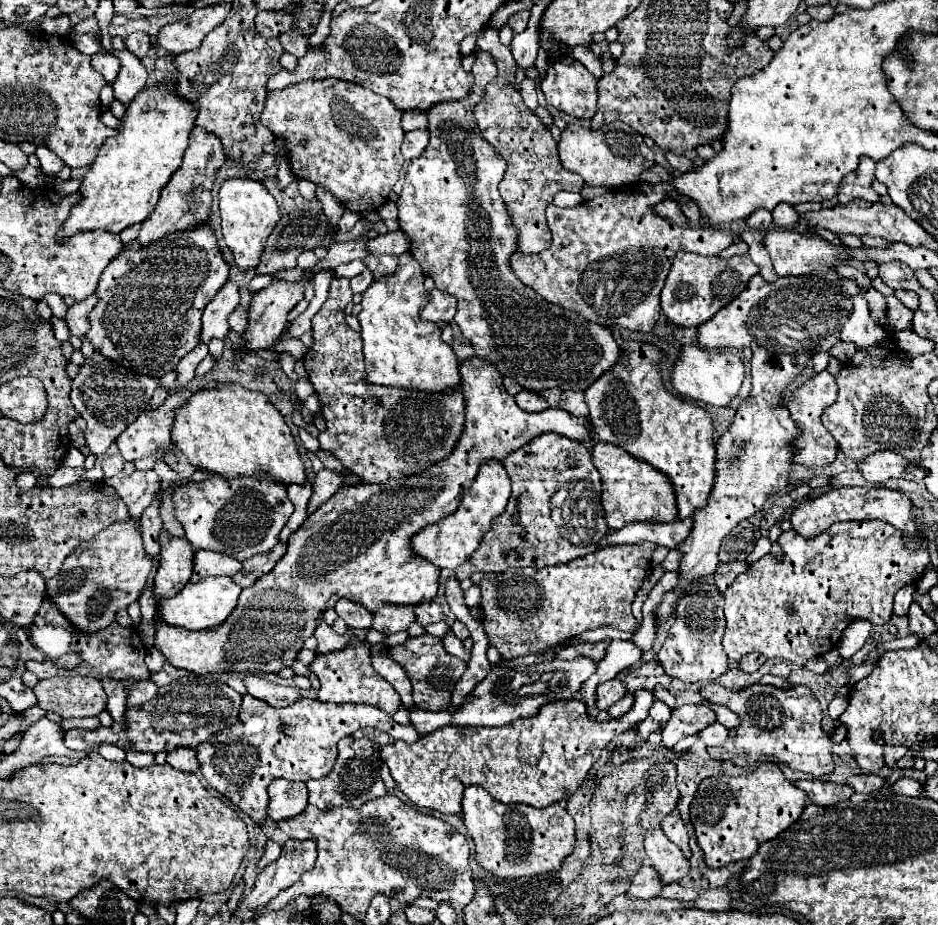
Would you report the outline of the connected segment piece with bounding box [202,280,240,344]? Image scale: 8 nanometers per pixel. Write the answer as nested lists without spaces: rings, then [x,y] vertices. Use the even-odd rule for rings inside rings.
[[[228,280],[218,296],[206,306],[206,312],[202,316],[202,344],[208,344],[212,338],[224,338],[230,330],[228,326],[228,314],[234,312],[234,308],[240,304],[240,290],[238,284]]]

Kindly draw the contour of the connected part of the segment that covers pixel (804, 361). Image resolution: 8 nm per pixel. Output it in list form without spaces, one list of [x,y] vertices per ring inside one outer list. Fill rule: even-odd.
[[[828,270],[828,272],[812,272],[806,276],[780,276],[776,282],[766,282],[762,278],[762,274],[756,274],[750,278],[750,284],[746,286],[746,290],[742,292],[742,296],[738,296],[738,300],[732,300],[726,308],[722,308],[722,312],[718,312],[718,316],[714,316],[714,320],[708,320],[706,324],[702,324],[702,328],[698,328],[698,342],[704,348],[750,348],[754,352],[754,368],[752,368],[752,392],[750,396],[738,406],[736,416],[732,426],[722,434],[722,438],[716,444],[716,480],[714,480],[714,488],[708,496],[708,504],[698,508],[692,516],[694,526],[688,534],[688,538],[678,546],[684,552],[682,564],[680,564],[680,572],[682,572],[682,580],[678,582],[678,586],[668,592],[662,600],[662,604],[656,608],[656,616],[658,616],[658,624],[662,620],[666,620],[672,612],[672,606],[678,600],[678,590],[684,590],[686,584],[698,576],[708,576],[712,572],[716,572],[718,568],[718,550],[720,550],[720,542],[722,538],[740,522],[750,518],[752,514],[756,514],[762,504],[768,500],[768,496],[778,494],[780,490],[784,490],[788,486],[788,476],[792,472],[794,466],[794,442],[796,438],[802,434],[802,430],[798,428],[798,424],[792,420],[788,408],[784,406],[784,398],[782,394],[792,386],[794,378],[808,366],[812,354],[816,352],[828,352],[836,342],[840,342],[840,332],[842,326],[846,324],[846,320],[850,318],[852,312],[852,300],[854,296],[864,296],[870,308],[870,318],[876,324],[886,324],[888,316],[888,306],[886,306],[886,298],[874,290],[874,288],[862,288],[856,284],[856,280],[852,278],[842,278],[838,274],[838,270]]]

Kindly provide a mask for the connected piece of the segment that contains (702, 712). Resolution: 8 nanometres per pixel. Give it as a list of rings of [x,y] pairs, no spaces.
[[[702,704],[674,708],[672,718],[662,728],[662,742],[666,748],[672,748],[684,736],[690,736],[690,734],[704,730],[714,720],[716,720],[716,714],[708,706],[702,706]]]

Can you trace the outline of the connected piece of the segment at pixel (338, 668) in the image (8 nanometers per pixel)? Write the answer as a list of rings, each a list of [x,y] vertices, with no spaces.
[[[352,636],[352,642],[344,650],[328,652],[328,654],[318,654],[314,662],[310,664],[310,670],[320,678],[320,690],[318,690],[318,700],[322,702],[362,702],[376,706],[390,716],[400,708],[400,696],[394,692],[392,684],[382,678],[370,664],[370,642],[368,640],[358,640]]]

